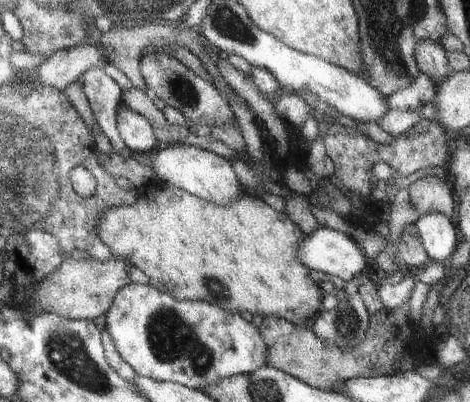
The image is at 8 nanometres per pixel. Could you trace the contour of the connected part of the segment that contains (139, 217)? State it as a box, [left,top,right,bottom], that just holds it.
[99,180,323,324]

